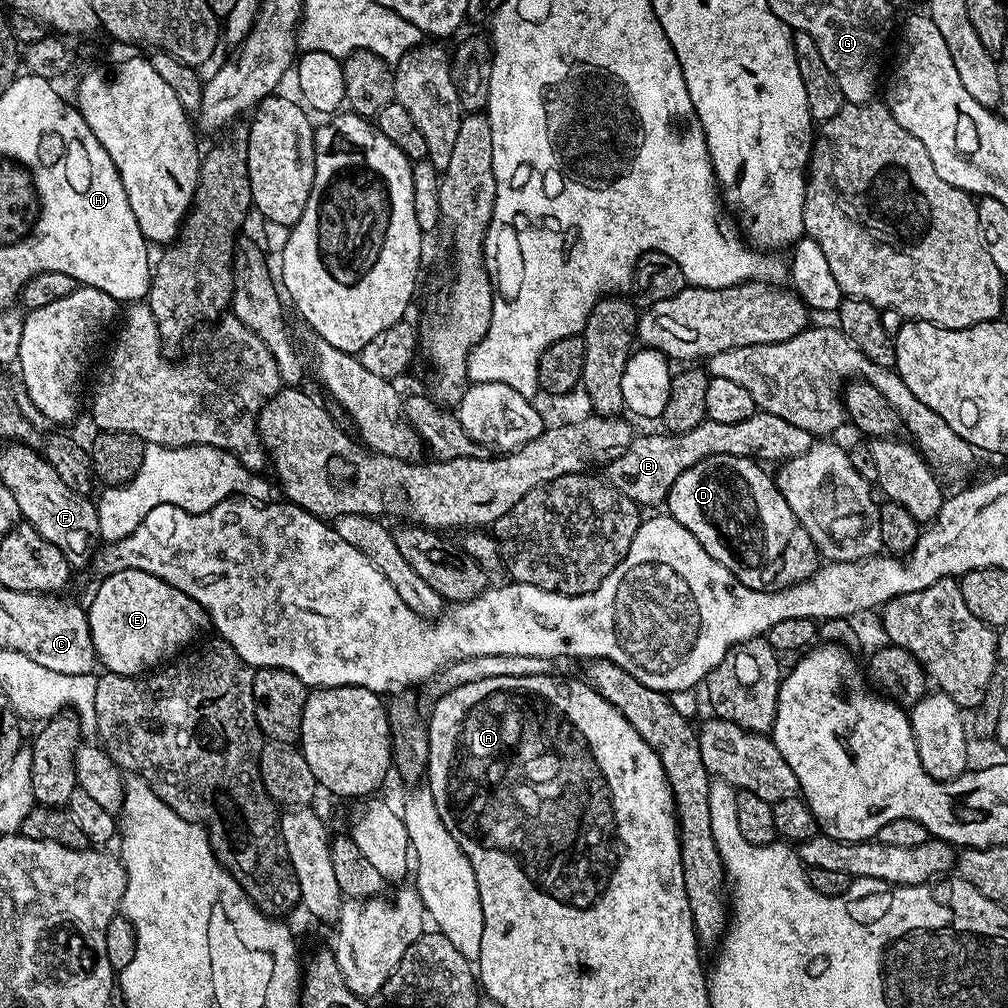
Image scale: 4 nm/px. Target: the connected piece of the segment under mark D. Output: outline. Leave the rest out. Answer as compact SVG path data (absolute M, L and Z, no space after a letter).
M711 456L702 458L688 470L678 474L678 478L668 491L666 501L667 515L672 516L714 558L722 562L730 574L738 578L748 588L779 590L790 584L797 584L812 575L818 567L818 553L810 534L798 522L790 510L786 498L776 488L775 479L767 476L755 459L746 456Z

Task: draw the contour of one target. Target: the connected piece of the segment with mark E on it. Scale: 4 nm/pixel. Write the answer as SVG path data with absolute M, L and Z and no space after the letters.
M118 570L103 577L99 583L92 601L86 604L88 625L99 663L105 664L103 667L114 674L139 676L151 673L157 666L163 665L169 658L187 649L193 643L191 640L204 627L206 629L209 627L208 613L203 606L194 602L194 598L182 594L182 590L162 582L162 578L154 578L154 574L146 574L146 570Z

